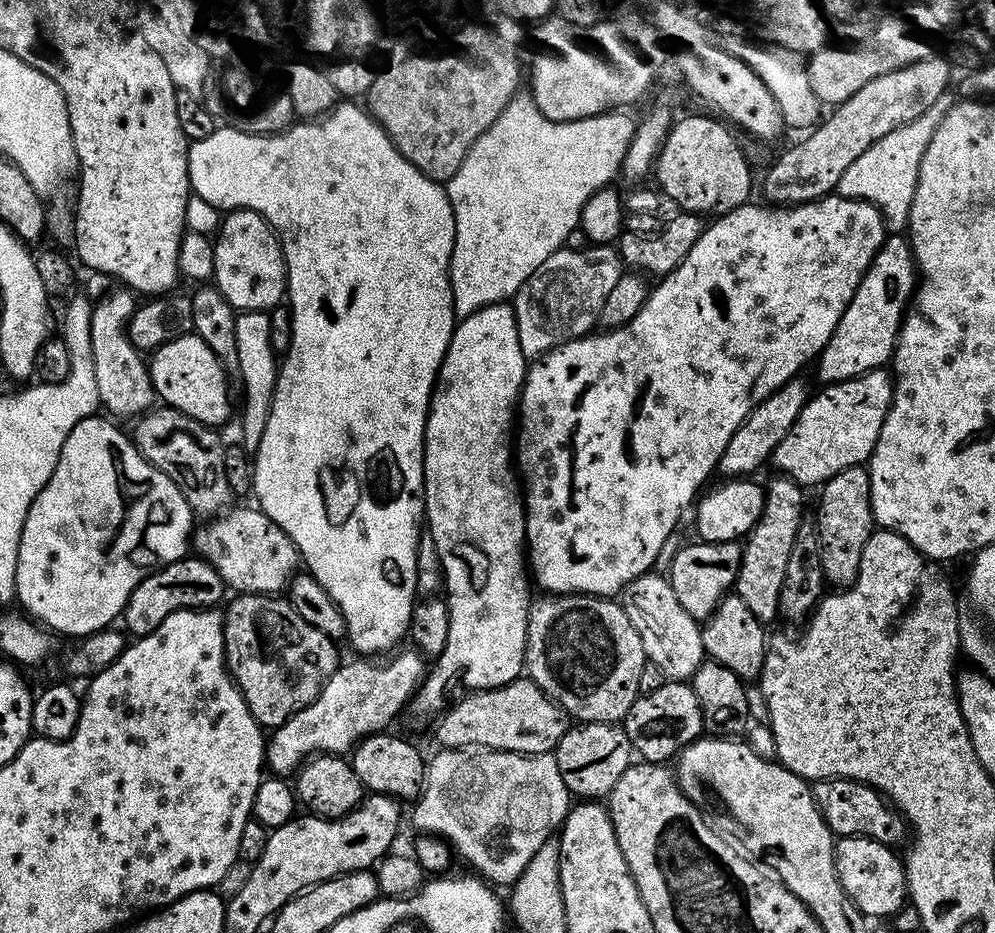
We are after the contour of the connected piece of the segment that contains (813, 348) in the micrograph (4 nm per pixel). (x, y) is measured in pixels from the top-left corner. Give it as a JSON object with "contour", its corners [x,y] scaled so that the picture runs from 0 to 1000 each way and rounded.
{"contour":[[[833,208],[825,210],[823,214],[811,214],[809,219],[764,219],[753,217],[721,230],[717,235],[720,237],[717,240],[715,237],[702,259],[697,259],[691,274],[685,277],[685,281],[660,303],[663,305],[659,310],[656,308],[650,314],[650,322],[631,347],[614,354],[603,354],[581,364],[571,364],[555,376],[548,377],[536,389],[539,390],[536,394],[534,391],[530,395],[521,430],[521,502],[522,505],[523,502],[527,505],[525,519],[529,524],[529,592],[533,597],[533,613],[537,622],[539,616],[539,622],[548,630],[548,636],[615,641],[634,622],[646,617],[658,606],[655,603],[666,589],[671,573],[678,568],[687,543],[691,539],[694,541],[705,524],[713,518],[712,509],[716,502],[718,506],[723,498],[724,488],[730,482],[737,465],[743,461],[744,453],[754,445],[763,430],[776,423],[791,407],[797,406],[803,400],[800,398],[811,386],[819,387],[834,367],[850,328],[858,319],[860,309],[868,299],[869,289],[886,264],[890,252],[887,232],[871,214],[856,214],[853,210]]]}

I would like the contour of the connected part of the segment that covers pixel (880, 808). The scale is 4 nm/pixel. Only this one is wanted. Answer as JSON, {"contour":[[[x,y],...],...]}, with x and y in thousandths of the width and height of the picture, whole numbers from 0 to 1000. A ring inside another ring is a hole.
{"contour":[[[833,834],[819,837],[815,846],[826,877],[832,883],[832,889],[841,897],[875,896],[882,902],[901,907],[908,898],[909,892],[911,896],[911,883],[906,871],[875,840],[868,840],[864,836]]]}

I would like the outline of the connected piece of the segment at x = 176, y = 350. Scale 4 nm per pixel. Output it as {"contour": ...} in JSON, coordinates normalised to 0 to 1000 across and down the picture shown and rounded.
{"contour":[[[196,358],[180,360],[167,367],[152,378],[149,400],[158,426],[168,436],[178,437],[183,444],[210,457],[222,457],[233,442],[233,429],[229,426],[231,404],[223,388]]]}

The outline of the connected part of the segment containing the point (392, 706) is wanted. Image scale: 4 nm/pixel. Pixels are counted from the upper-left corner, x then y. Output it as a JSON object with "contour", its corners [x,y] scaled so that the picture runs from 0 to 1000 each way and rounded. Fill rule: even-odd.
{"contour":[[[399,698],[397,700],[399,703],[395,707],[388,708],[387,712],[373,712],[370,707],[358,707],[355,712],[343,711],[335,720],[334,726],[327,731],[321,744],[307,759],[296,763],[287,775],[281,777],[268,790],[265,803],[268,826],[274,833],[289,834],[307,815],[319,808],[350,808],[366,790],[385,786],[389,781],[386,779],[405,759],[407,762],[408,756],[415,749],[416,743],[421,738],[428,723],[427,704],[421,698],[413,698]]]}

